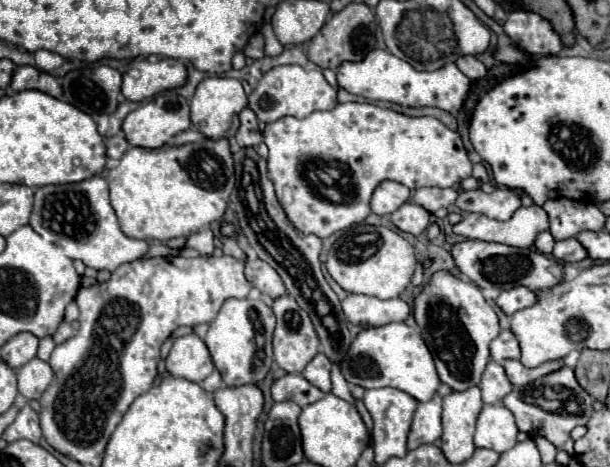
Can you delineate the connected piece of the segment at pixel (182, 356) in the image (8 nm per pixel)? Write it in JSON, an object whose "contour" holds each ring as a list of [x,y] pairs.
{"contour":[[[197,334],[181,336],[173,342],[173,348],[165,360],[165,368],[171,376],[203,382],[213,370],[213,360],[205,342]]]}

